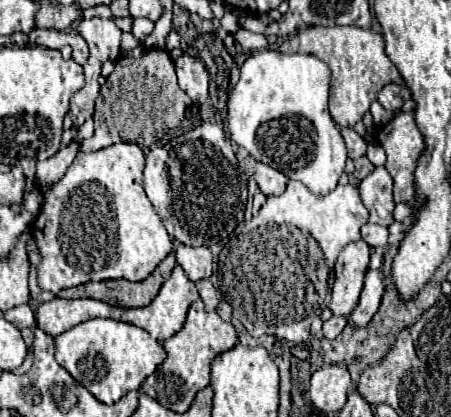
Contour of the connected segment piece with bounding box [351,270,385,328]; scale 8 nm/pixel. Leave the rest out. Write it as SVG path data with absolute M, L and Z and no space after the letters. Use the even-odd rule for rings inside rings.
M367 270L365 274L365 286L361 292L361 300L357 308L351 312L351 320L355 326L367 326L371 318L377 314L381 306L381 298L385 294L385 282L381 270Z

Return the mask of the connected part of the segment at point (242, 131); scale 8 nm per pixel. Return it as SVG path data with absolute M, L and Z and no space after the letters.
M261 50L245 60L241 66L241 78L227 102L227 126L231 140L243 146L255 160L273 166L291 180L303 182L315 194L327 194L337 186L343 174L347 148L339 126L329 114L329 66L317 56L307 54L283 54L279 50Z

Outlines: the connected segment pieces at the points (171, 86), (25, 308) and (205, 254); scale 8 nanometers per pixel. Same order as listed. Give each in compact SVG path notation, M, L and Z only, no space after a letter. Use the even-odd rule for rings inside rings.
M149 50L141 58L121 56L105 86L100 88L93 115L95 134L81 142L81 150L97 152L119 142L151 146L163 138L165 130L177 128L183 122L189 106L191 100L177 84L175 64L167 50Z
M23 304L23 306L15 306L11 310L5 310L3 312L3 318L13 322L17 328L33 328L35 326L35 316L33 316L33 310L29 304Z
M179 244L177 250L177 262L183 266L185 274L193 280L193 282L199 282L199 280L205 280L211 276L211 252L207 246L185 246L185 244Z

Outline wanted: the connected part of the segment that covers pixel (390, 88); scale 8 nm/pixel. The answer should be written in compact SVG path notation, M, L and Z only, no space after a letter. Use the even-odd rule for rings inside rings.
M387 84L387 86L379 92L379 96L377 96L379 104L381 104L385 110L389 110L389 112L397 112L397 110L401 110L401 106L403 106L403 100L401 100L397 88L401 88L401 86L397 86L397 84Z

